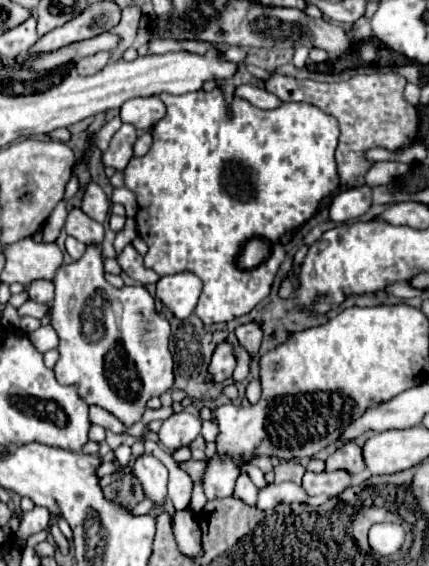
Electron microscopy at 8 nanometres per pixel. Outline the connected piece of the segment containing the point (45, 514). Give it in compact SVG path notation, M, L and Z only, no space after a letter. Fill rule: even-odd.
M35 506L31 512L23 514L17 536L19 538L27 538L31 534L37 534L39 530L45 530L49 526L49 520L51 520L51 512L47 508Z

